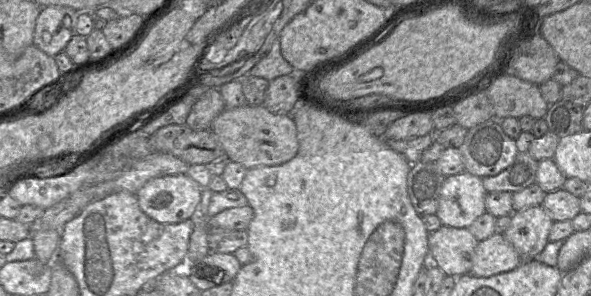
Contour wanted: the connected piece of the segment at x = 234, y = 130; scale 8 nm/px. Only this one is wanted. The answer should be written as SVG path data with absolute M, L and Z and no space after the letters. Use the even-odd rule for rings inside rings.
M263 105L226 108L211 123L209 130L225 151L225 157L246 169L256 166L277 166L291 160L298 151L296 125L288 114L276 114Z

